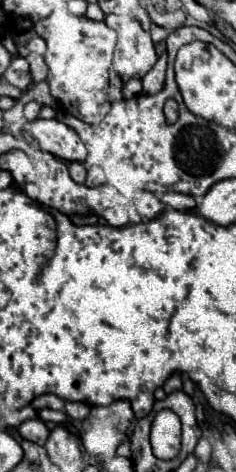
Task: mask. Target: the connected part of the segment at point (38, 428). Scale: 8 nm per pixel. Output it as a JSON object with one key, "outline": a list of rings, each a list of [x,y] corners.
{"outline":[[[28,419],[24,421],[20,427],[18,427],[18,433],[22,439],[26,441],[32,441],[32,443],[38,443],[38,445],[44,445],[46,439],[48,439],[48,425],[38,421],[38,419]]]}

